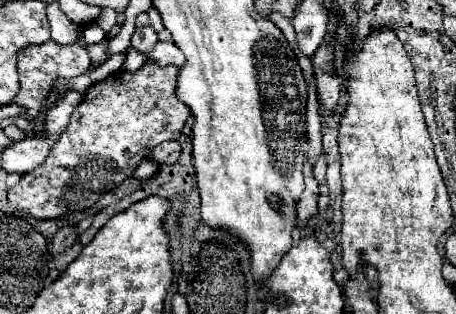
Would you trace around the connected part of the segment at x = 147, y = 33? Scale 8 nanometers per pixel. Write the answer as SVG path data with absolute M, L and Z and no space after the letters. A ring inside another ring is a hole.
M145 26L145 28L135 28L135 34L131 38L131 48L135 48L137 52L151 52L153 46L157 44L157 34L151 26Z

